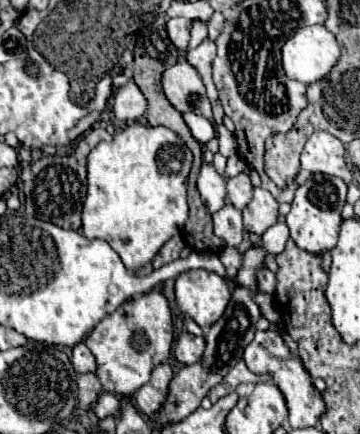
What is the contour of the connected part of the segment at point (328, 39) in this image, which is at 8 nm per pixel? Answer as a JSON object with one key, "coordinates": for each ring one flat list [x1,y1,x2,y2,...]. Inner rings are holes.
{"coordinates":[[304,26,282,46,282,66,288,78,302,84,320,80,338,62,340,46,326,26]]}

